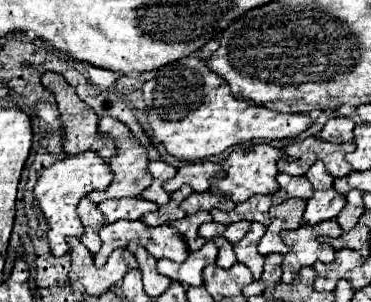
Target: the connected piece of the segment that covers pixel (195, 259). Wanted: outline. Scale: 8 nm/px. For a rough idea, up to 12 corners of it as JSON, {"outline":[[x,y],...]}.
{"outline":[[209,240],[183,264],[157,260],[159,274],[183,286],[201,286],[201,272],[215,262],[217,246]]}

